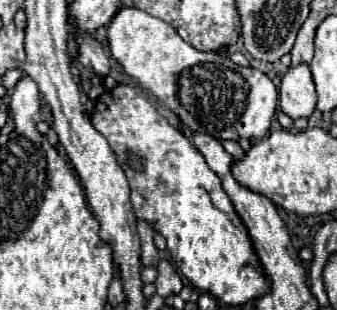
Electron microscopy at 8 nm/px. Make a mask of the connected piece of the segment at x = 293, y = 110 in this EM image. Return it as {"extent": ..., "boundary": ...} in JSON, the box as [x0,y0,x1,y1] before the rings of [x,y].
{"extent":[280,64,316,118],"boundary":[[[308,64],[290,66],[282,74],[280,86],[280,108],[290,118],[310,116],[316,108],[316,90]]]}

